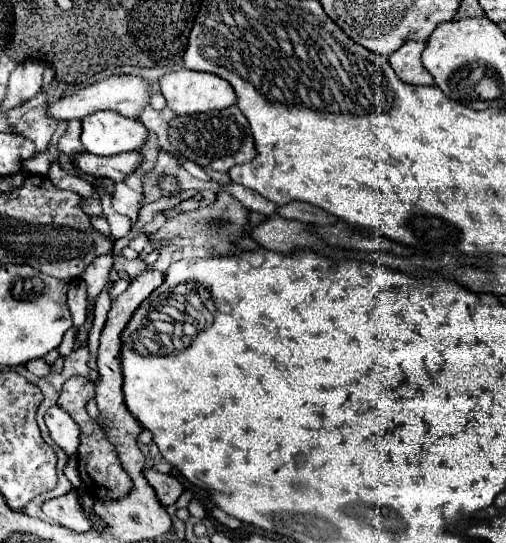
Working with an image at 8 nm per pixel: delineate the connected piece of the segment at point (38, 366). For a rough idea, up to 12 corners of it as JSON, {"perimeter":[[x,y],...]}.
{"perimeter":[[44,359],[24,365],[36,377],[46,377],[52,369]]}

